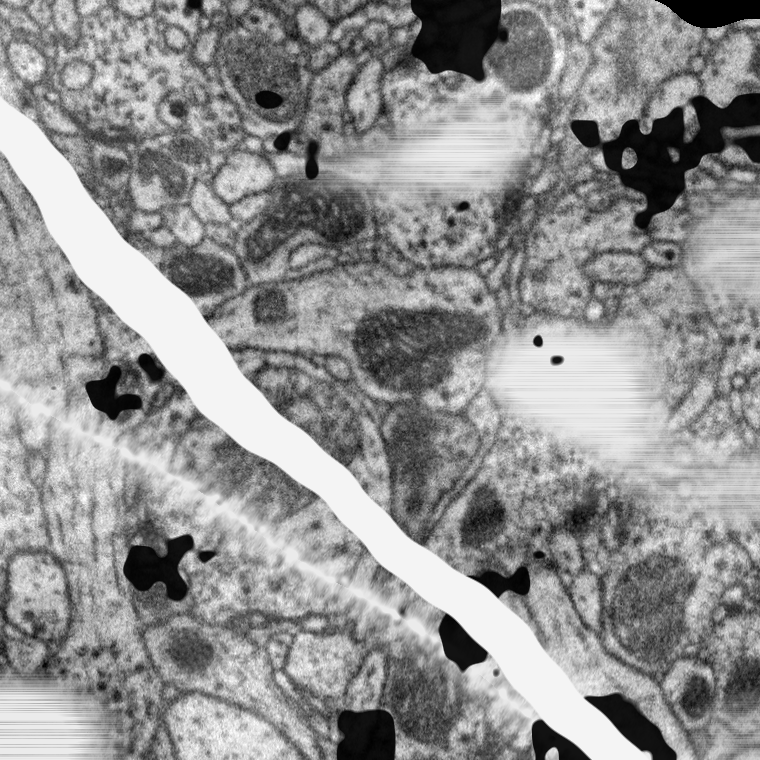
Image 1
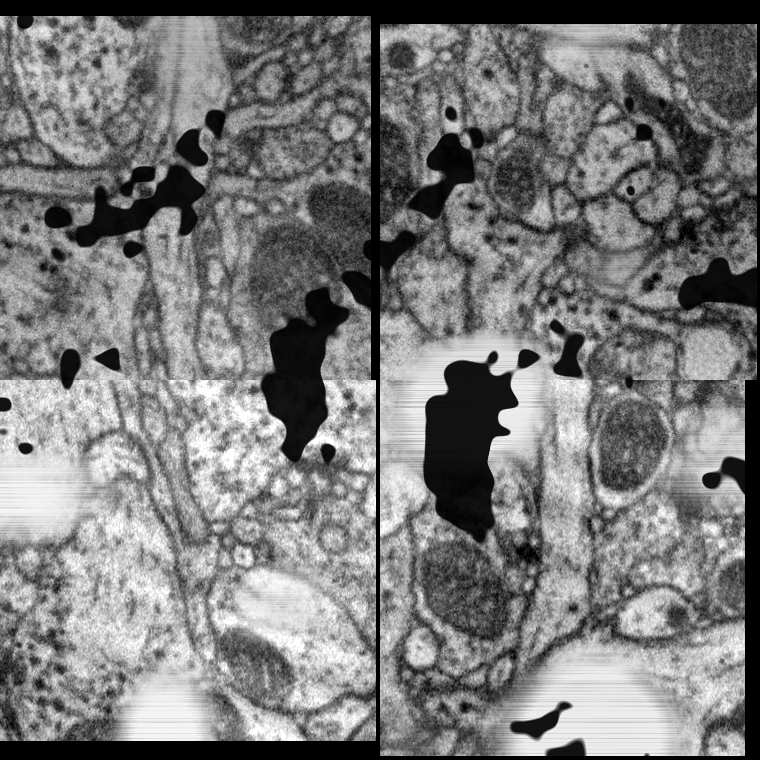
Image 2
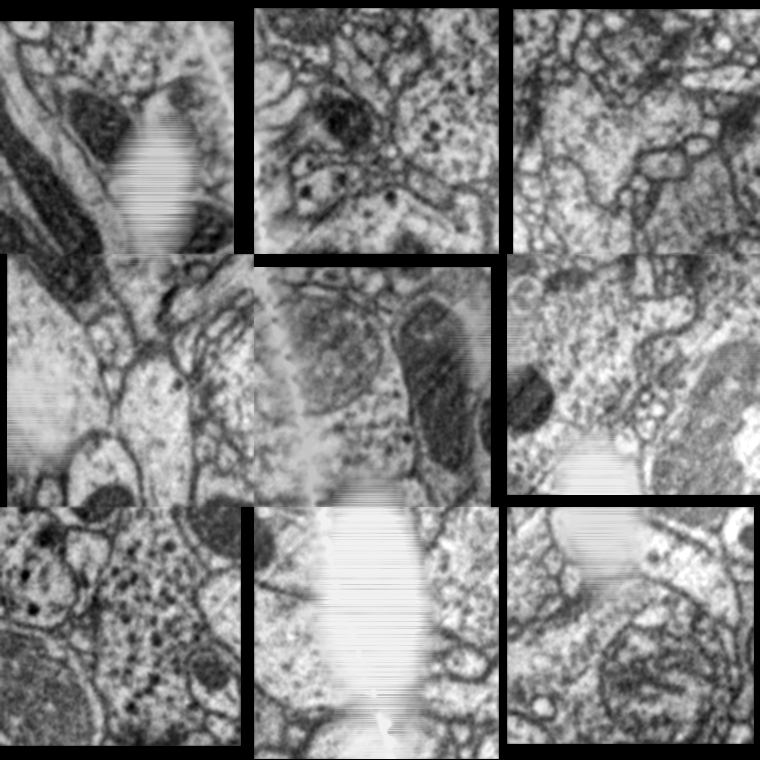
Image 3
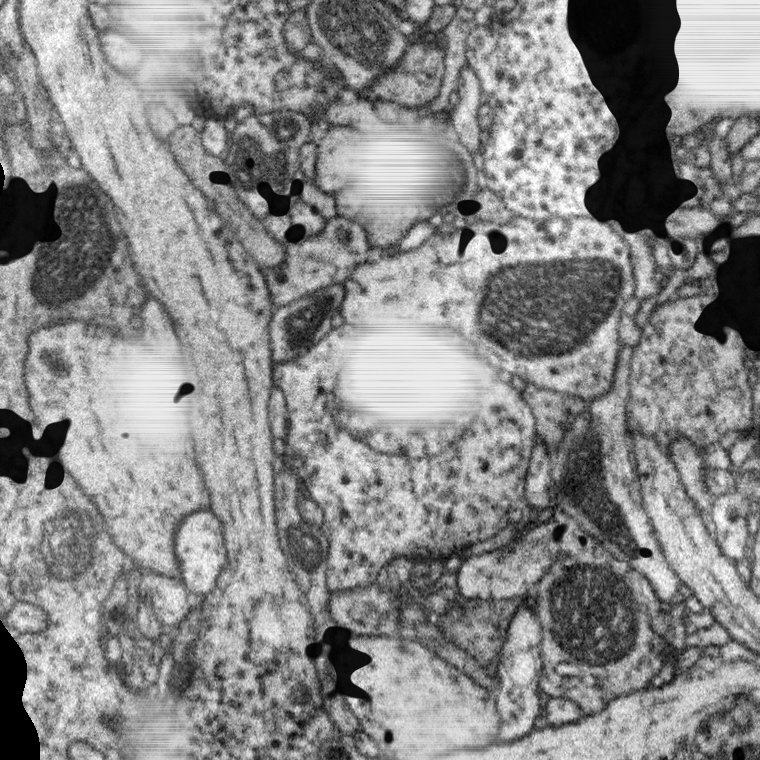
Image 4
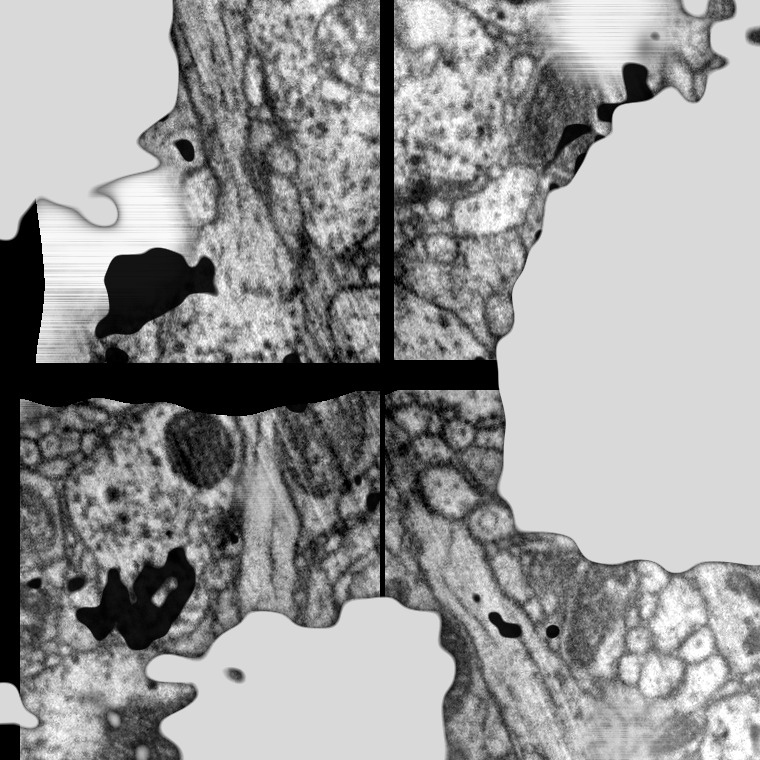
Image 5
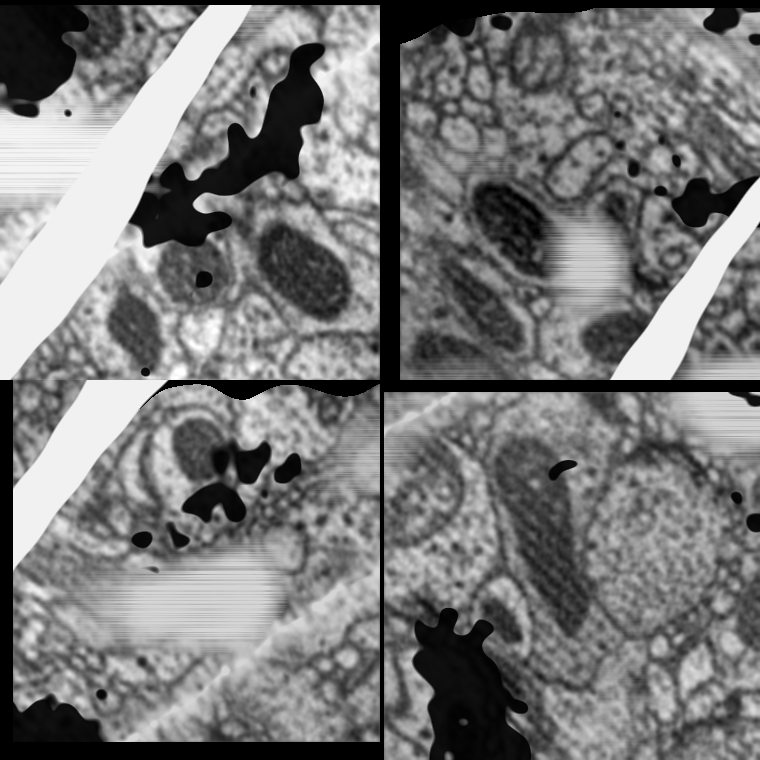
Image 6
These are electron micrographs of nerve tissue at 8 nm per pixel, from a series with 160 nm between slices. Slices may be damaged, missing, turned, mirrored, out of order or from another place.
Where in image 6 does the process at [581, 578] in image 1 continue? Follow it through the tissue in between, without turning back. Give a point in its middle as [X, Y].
[696, 666]

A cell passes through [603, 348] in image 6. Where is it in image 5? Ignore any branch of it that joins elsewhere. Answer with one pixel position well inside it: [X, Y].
[701, 681]

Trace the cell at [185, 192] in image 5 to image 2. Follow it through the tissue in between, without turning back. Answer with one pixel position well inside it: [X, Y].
[116, 456]

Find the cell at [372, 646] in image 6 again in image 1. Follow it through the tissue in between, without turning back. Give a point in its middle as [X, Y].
[620, 267]

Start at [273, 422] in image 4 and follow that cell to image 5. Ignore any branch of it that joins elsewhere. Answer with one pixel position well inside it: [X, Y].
[255, 87]

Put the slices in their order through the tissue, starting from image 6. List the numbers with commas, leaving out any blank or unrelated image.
6, 3, 1, 4, 5, 2

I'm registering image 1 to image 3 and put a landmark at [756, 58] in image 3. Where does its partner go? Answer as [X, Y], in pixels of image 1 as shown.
[744, 169]

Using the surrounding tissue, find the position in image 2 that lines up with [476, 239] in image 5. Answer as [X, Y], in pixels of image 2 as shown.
[364, 531]

